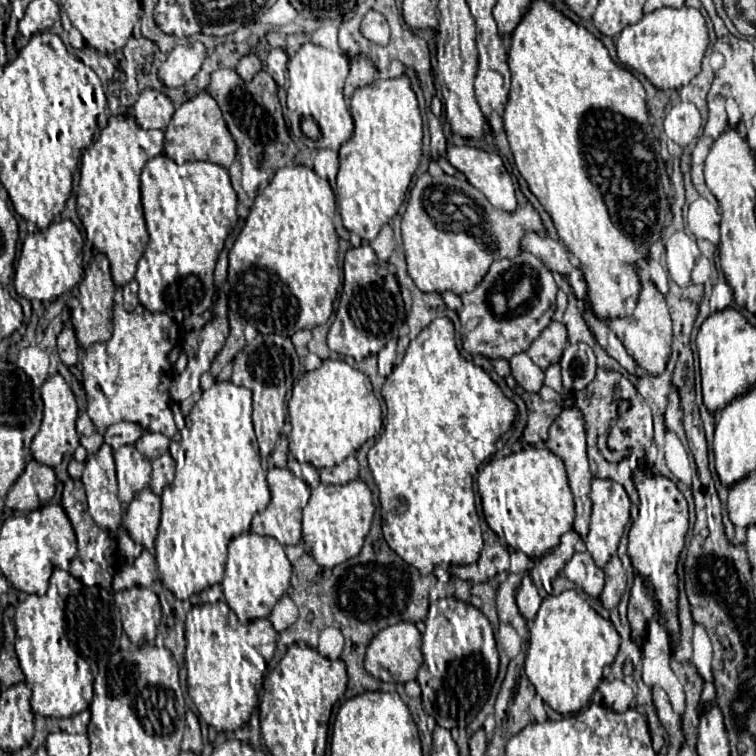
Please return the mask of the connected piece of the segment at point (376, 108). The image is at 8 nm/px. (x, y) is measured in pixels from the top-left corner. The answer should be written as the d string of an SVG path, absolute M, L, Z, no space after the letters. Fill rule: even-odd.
M401 74L397 78L387 80L375 80L369 86L357 88L351 96L351 114L355 120L355 134L353 138L341 146L339 160L341 168L337 174L337 210L343 218L343 226L349 232L359 234L365 242L371 242L379 230L391 222L391 218L397 214L399 206L405 200L409 182L419 166L421 158L421 140L423 140L423 120L417 106L417 96L411 90L411 82L407 74Z

